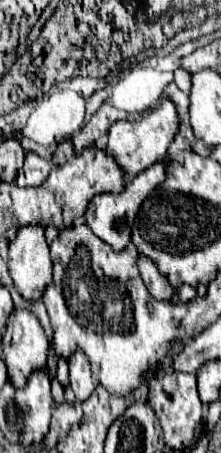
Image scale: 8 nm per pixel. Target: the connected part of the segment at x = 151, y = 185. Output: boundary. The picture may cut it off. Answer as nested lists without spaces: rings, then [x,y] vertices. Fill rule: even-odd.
[[[161,160],[161,162],[155,162],[153,166],[149,166],[147,170],[143,170],[141,174],[137,174],[127,186],[123,192],[119,194],[99,194],[97,198],[93,198],[89,202],[89,208],[85,212],[85,222],[93,228],[93,232],[103,240],[103,242],[109,242],[109,246],[113,246],[113,250],[123,250],[129,246],[129,230],[133,226],[133,220],[135,220],[135,214],[141,206],[141,202],[165,180],[165,174],[167,174],[167,162]]]

